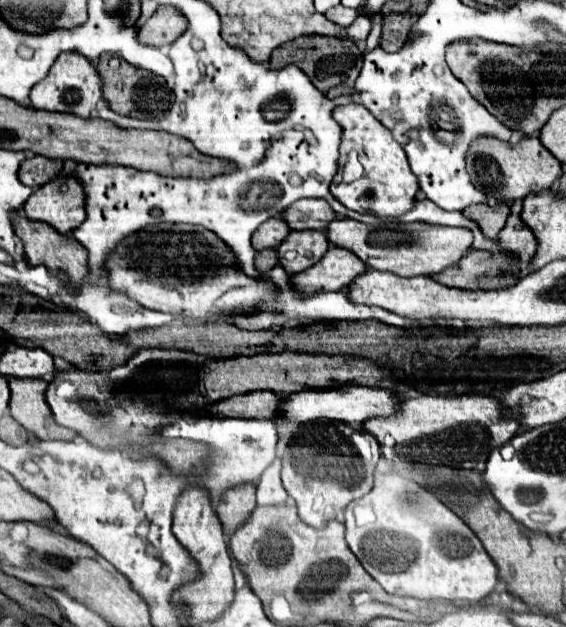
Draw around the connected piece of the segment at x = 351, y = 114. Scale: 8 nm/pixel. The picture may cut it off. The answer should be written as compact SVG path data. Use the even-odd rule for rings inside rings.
M349 103L343 107L337 107L333 111L333 117L343 127L343 139L341 139L341 159L347 159L351 151L357 151L357 159L365 169L365 175L361 179L351 181L351 185L335 185L331 187L331 195L339 199L347 209L355 209L363 215L377 215L381 219L395 219L407 213L417 197L419 181L409 169L407 155L401 149L401 145L393 139L391 131L379 123L363 105Z

